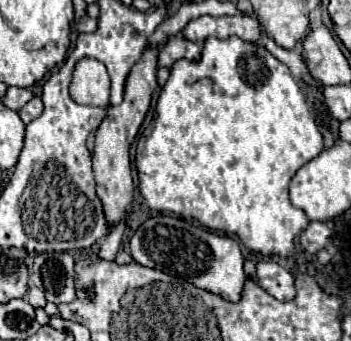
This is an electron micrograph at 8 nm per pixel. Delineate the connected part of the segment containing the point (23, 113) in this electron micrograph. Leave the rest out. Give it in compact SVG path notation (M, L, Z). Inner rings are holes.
M34 96L18 114L20 114L20 118L22 118L24 124L28 124L28 122L32 122L36 116L40 116L40 114L42 114L42 100L40 100L40 96Z

